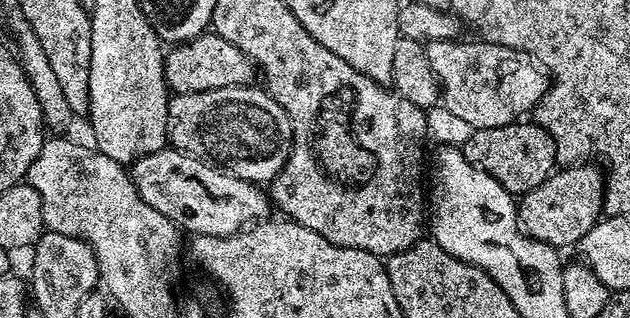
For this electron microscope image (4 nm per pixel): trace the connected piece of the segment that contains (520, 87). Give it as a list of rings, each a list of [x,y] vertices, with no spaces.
[[[486,40],[463,41],[428,42],[425,46],[432,71],[441,87],[442,105],[447,106],[449,112],[456,113],[461,120],[465,120],[472,130],[501,128],[530,115],[549,89],[549,74],[540,62],[529,52],[521,52],[517,48],[493,44]]]

